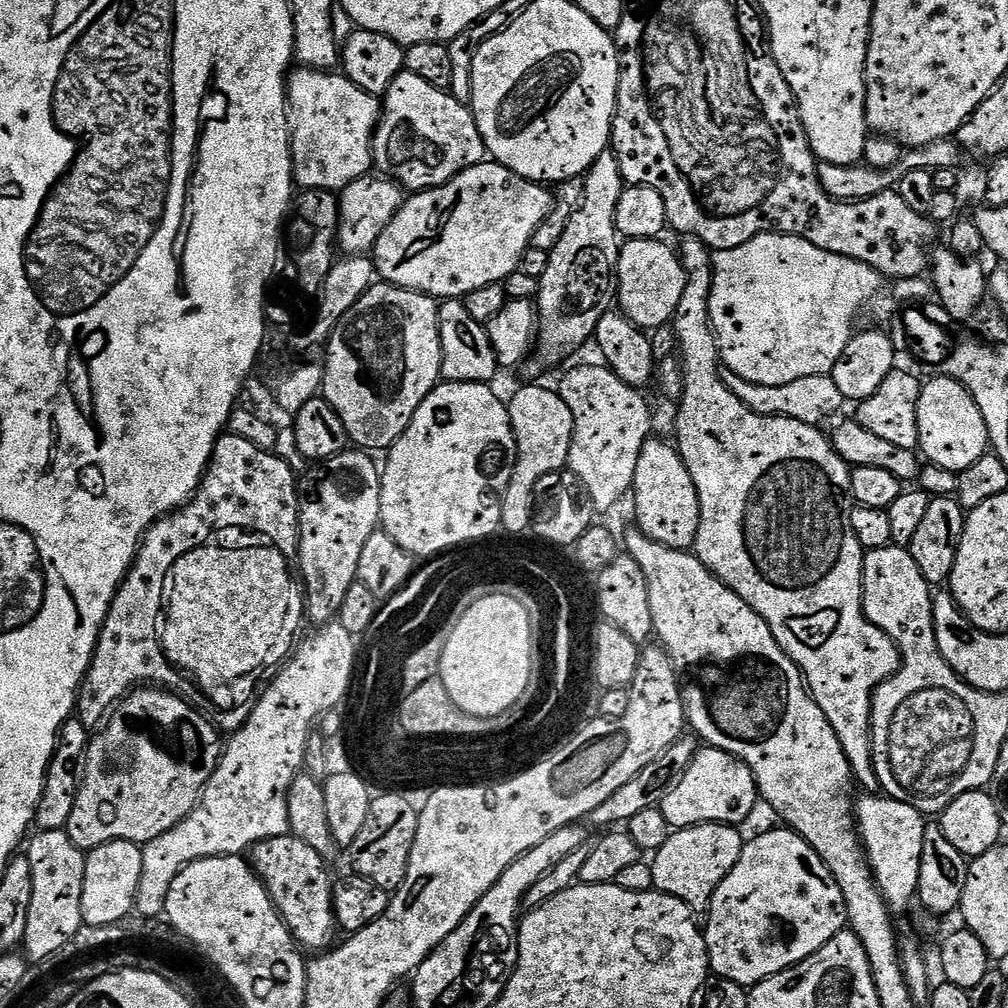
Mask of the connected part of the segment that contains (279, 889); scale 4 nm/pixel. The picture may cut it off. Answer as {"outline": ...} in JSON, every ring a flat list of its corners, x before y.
{"outline":[[291,834,278,838,266,838,250,849,250,863,261,882,266,886,274,906,284,917,284,924,292,931,293,940,301,949,307,950,309,948,309,953,319,954,331,949,337,943,338,925,332,905,334,880,328,877,329,865,318,854,318,850,306,846,306,842,302,842,297,836]]}

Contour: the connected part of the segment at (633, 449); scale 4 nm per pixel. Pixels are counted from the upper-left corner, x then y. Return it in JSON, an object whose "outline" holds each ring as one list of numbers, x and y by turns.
{"outline":[[602,364,568,371,556,391,574,417,567,467,590,494,595,511,602,514,632,489,642,446,653,433,652,412,641,391,622,382,611,368]]}

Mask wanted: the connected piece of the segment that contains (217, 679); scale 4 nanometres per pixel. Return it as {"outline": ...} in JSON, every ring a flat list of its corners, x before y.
{"outline":[[269,545,264,550,242,552,195,548,178,558,166,574,158,625,161,648,169,663,183,673,188,672,219,711,235,707,230,684,263,666,288,622,292,580,287,560,285,553]]}

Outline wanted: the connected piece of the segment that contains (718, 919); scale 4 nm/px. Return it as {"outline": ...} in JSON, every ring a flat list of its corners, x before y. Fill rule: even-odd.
{"outline":[[787,826,779,827,745,843,738,866,726,874,706,913,708,928,706,924,703,933,711,975,740,984,745,990,810,958,810,954,822,950,830,938,845,931,848,923,844,895,838,890,838,882,834,882,834,874,830,874,826,862,818,858,816,851,797,832]]}

